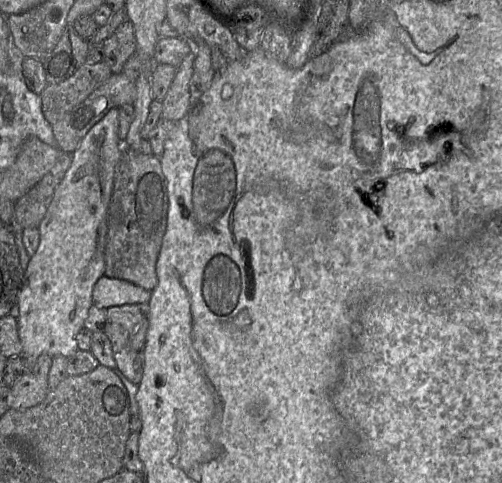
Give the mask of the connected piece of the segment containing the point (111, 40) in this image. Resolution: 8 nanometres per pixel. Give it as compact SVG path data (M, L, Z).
M130 20L123 22L117 30L103 42L105 62L113 74L123 72L127 60L136 52L134 26Z

